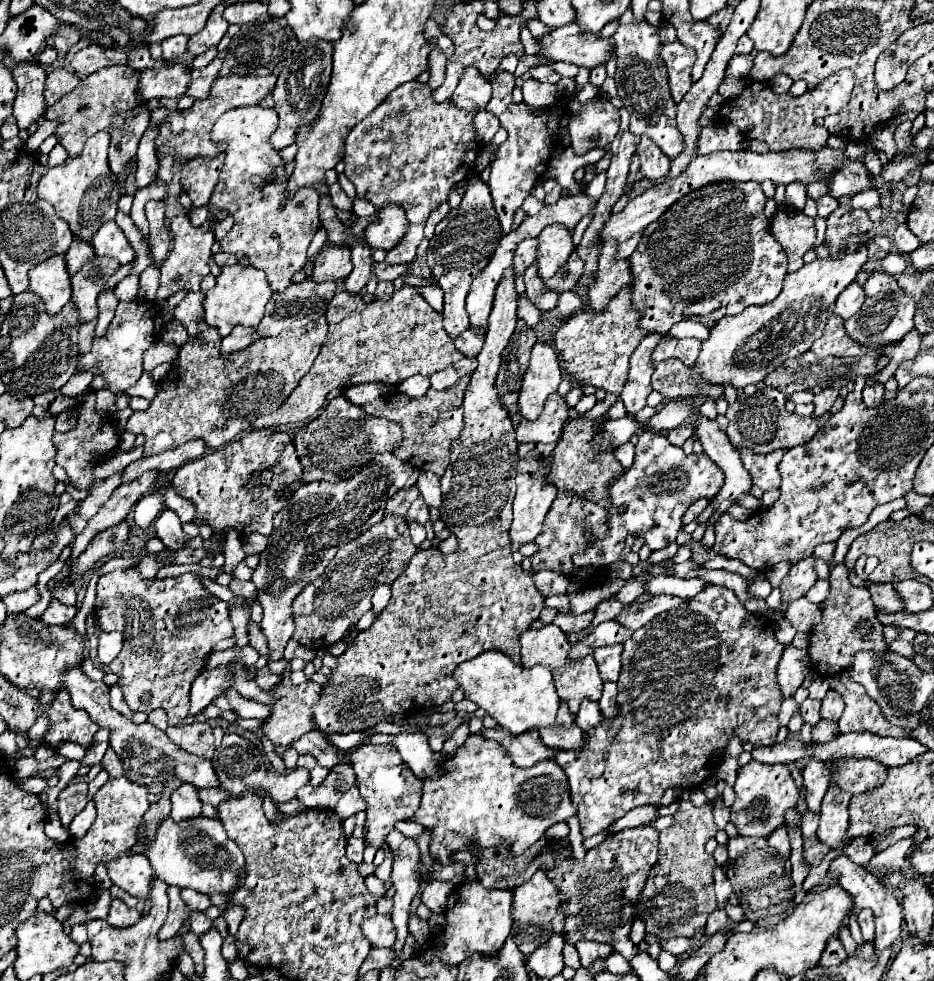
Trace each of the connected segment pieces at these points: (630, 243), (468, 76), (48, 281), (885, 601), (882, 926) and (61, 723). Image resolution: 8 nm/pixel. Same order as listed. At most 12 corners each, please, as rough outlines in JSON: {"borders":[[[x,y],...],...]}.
{"borders":[[[642,231],[620,243],[618,257],[630,257],[636,251]],[[468,67],[452,103],[484,109],[492,91],[476,67]],[[52,255],[28,275],[48,313],[70,301],[64,255]],[[854,569],[849,579],[870,591],[876,607],[904,611],[890,583],[862,581]],[[834,859],[840,887],[876,917],[876,951],[902,933],[902,905],[872,873]],[[60,689],[44,711],[44,743],[80,743],[88,749],[100,729],[86,711],[74,709]]]}

